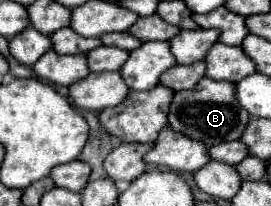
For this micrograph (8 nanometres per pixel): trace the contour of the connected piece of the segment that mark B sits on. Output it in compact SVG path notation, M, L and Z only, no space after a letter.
M202 78L194 90L176 92L172 104L168 108L168 126L192 140L204 142L208 148L220 142L238 140L250 120L250 114L242 110L234 96L232 82L216 82L210 78Z

